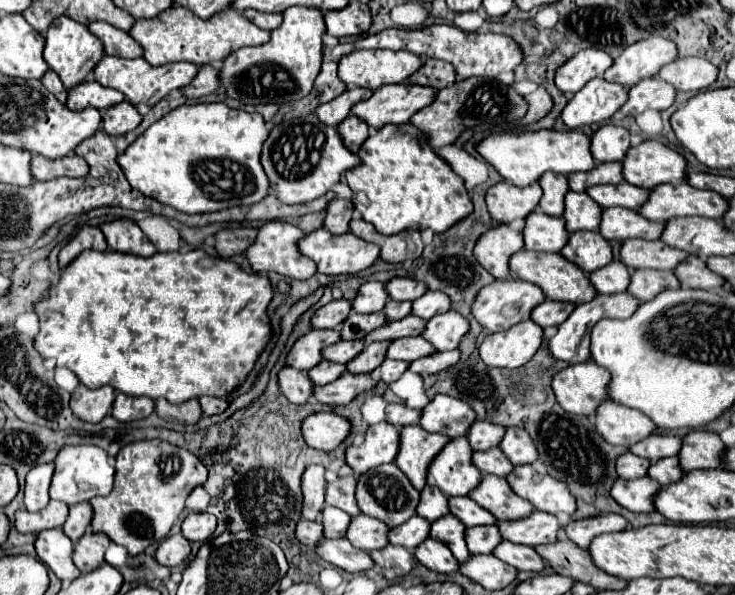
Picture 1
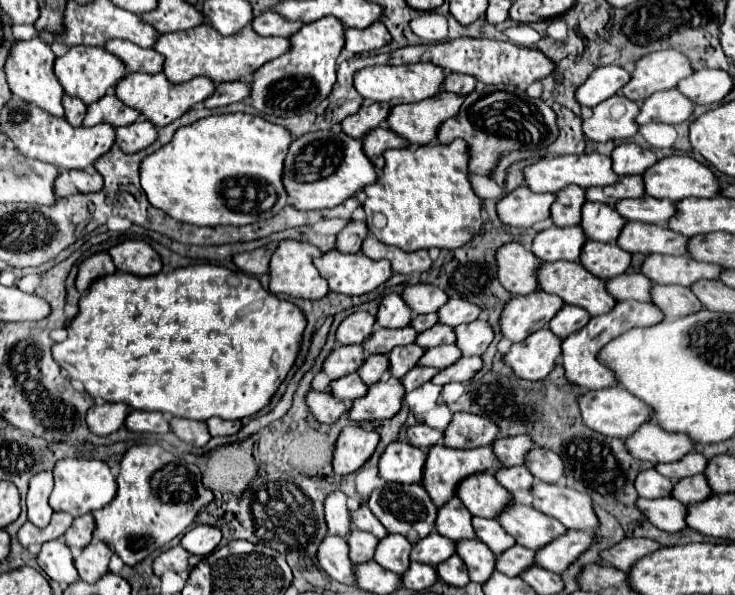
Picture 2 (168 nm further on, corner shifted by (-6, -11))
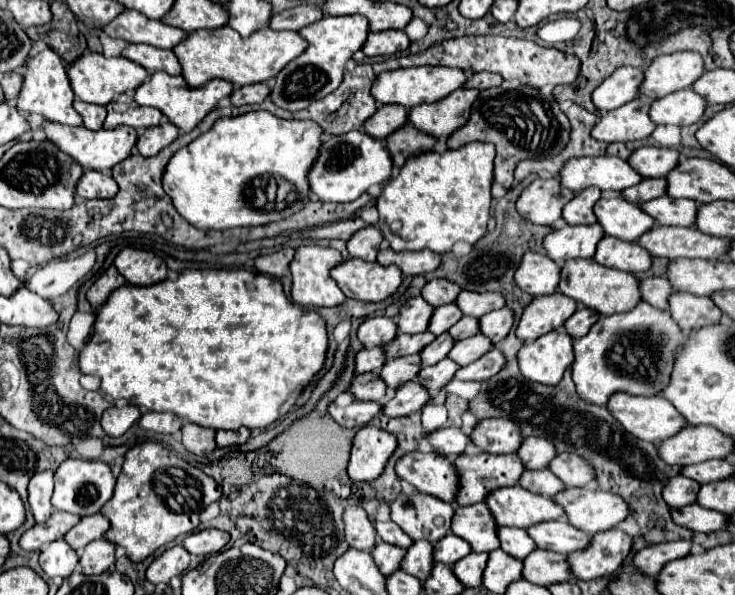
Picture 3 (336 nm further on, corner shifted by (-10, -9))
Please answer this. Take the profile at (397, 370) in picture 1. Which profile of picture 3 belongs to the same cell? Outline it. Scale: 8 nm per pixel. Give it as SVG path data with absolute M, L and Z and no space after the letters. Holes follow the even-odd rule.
M445 358L445 360L437 362L435 366L421 368L417 380L435 396L441 388L445 388L453 380L457 370L459 370L459 366L451 358Z

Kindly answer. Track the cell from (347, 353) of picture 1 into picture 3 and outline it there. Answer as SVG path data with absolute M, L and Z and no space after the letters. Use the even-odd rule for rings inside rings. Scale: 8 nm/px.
M419 354L389 360L389 362L383 366L383 370L381 370L381 378L385 380L387 390L385 396L379 403L384 405L391 400L401 384L415 380L415 376L419 374L419 370L421 370L421 358L419 358Z

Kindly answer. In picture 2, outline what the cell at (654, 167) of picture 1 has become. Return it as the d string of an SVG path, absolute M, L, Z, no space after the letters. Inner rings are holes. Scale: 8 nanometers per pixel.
M689 156L661 158L651 168L647 168L647 172L643 174L643 180L645 180L645 194L649 194L653 198L665 198L665 200L671 200L671 202L679 202L679 200L689 198L689 196L711 198L711 196L719 194L715 174L705 164L701 164L701 162L697 162Z

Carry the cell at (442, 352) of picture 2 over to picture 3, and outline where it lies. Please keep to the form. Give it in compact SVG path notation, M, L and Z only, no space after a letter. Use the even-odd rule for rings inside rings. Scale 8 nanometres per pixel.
M477 334L477 336L471 336L467 340L459 340L453 346L453 350L449 352L449 358L455 360L459 366L467 366L467 364L479 360L491 348L493 348L493 342L487 340L483 334Z

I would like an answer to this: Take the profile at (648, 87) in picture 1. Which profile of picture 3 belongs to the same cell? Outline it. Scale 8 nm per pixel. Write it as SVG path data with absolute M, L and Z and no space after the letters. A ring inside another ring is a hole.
M691 88L667 94L651 106L651 120L655 124L677 124L677 126L691 126L701 120L707 102Z

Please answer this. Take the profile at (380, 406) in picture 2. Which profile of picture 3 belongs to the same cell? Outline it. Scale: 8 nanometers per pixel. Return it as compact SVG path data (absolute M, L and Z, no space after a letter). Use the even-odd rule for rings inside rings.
M413 380L413 382L403 384L395 392L395 398L389 400L383 406L383 414L391 416L391 418L395 418L395 416L407 416L407 414L413 414L413 412L421 410L429 400L431 400L429 392L419 382Z

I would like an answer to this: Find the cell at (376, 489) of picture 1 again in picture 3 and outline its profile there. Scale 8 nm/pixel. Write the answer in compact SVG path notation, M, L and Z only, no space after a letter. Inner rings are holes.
M399 494L391 502L391 520L413 540L427 540L431 544L451 530L451 514L455 514L451 504L429 494Z

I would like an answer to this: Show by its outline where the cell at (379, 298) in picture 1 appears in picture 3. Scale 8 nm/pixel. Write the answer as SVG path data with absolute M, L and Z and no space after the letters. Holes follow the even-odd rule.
M421 296L411 298L403 304L401 316L399 316L399 332L405 334L419 334L425 332L433 314L433 306L427 304Z

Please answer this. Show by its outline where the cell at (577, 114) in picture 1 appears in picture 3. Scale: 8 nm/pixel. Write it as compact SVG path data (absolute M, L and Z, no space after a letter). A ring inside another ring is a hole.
M633 100L617 110L605 112L591 130L591 136L595 140L611 144L643 140L651 136L653 130L655 124L649 118L649 104L645 104L643 100Z

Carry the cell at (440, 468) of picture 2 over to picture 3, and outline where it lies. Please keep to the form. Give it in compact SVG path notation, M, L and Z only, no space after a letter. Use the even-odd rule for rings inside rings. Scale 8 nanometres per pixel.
M461 454L455 458L461 488L457 496L459 506L471 506L483 502L487 494L497 488L519 484L525 466L517 454Z

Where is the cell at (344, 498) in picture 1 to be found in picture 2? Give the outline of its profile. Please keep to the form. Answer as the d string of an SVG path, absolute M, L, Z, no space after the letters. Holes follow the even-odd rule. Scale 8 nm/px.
M361 504L357 510L351 510L351 522L355 528L371 532L377 538L387 536L387 530L381 526L381 522L371 514L371 510L365 504Z

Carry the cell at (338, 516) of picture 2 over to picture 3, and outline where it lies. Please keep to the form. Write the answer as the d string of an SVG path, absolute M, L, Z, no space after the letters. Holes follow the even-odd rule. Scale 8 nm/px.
M351 506L345 510L343 520L345 520L345 538L347 538L349 546L371 552L373 546L379 542L379 538L375 534L375 526L369 522L365 510Z

